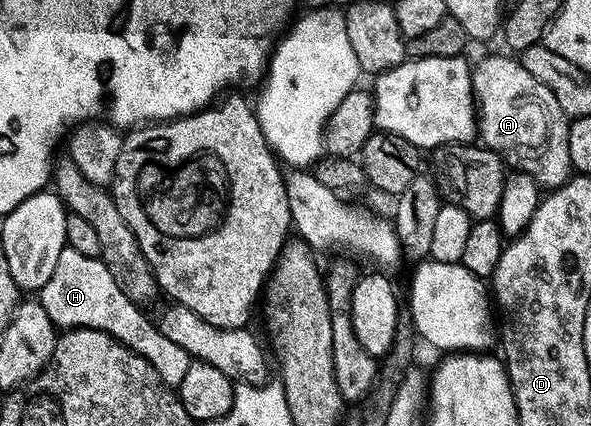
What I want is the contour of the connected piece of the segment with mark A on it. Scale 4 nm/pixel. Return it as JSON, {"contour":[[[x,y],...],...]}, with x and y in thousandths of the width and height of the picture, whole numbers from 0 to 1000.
{"contour":[[[822,134],[810,153],[800,155],[805,303],[812,322],[816,312],[814,338],[844,359],[865,399],[900,411],[919,446],[946,444],[968,413],[961,354],[966,277],[958,272],[954,251],[948,251],[944,225],[926,200],[914,195],[914,185],[907,185],[907,176],[893,167],[882,141],[863,134]]]}

